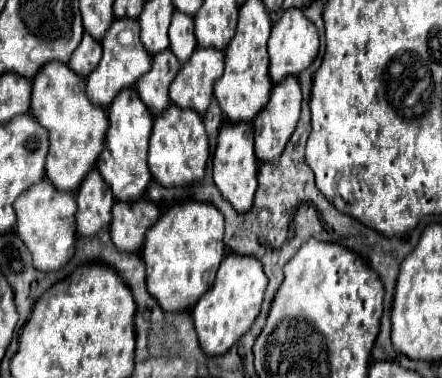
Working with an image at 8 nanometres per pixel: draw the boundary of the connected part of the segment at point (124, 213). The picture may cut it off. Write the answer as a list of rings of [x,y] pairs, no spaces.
[[[149,199],[137,201],[117,201],[111,219],[111,239],[119,251],[143,249],[143,239],[147,229],[159,219],[159,207]]]

